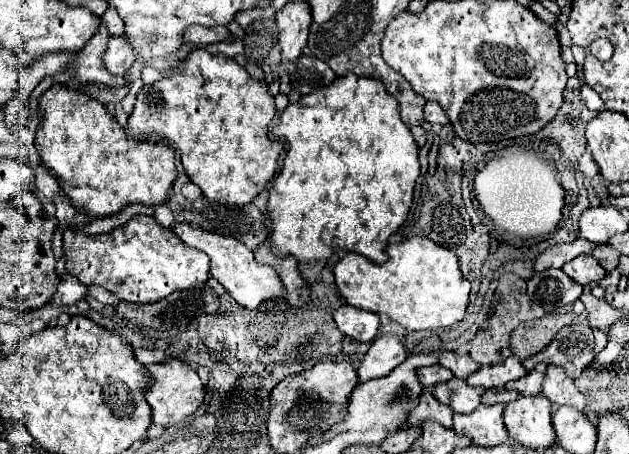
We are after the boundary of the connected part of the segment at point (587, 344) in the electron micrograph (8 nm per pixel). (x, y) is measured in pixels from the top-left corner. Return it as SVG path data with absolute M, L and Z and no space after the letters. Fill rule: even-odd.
M584 319L562 327L542 353L522 361L522 365L526 367L526 371L534 369L538 363L560 365L566 371L566 375L576 379L592 359L594 359L594 335Z

